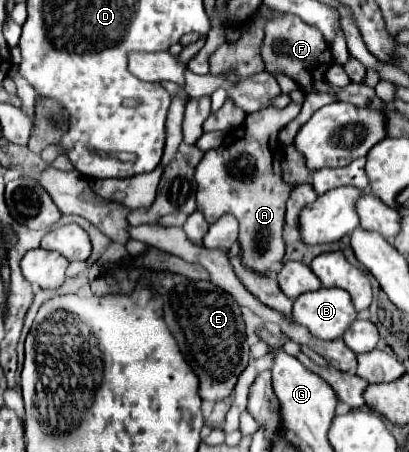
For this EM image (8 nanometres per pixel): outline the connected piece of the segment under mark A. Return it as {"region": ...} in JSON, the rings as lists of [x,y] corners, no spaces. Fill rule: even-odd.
{"region":[[[291,101],[285,109],[265,109],[247,115],[239,129],[225,135],[223,145],[205,153],[197,165],[197,207],[209,223],[215,223],[225,213],[235,215],[239,221],[239,245],[243,265],[251,271],[269,275],[273,263],[285,255],[283,227],[285,203],[297,185],[289,185],[281,177],[281,149],[277,135],[301,111],[301,105]]]}

